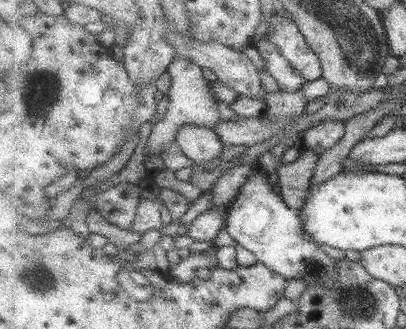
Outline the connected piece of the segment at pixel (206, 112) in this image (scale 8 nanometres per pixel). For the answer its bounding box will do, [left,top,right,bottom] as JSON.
[145,57,221,157]

